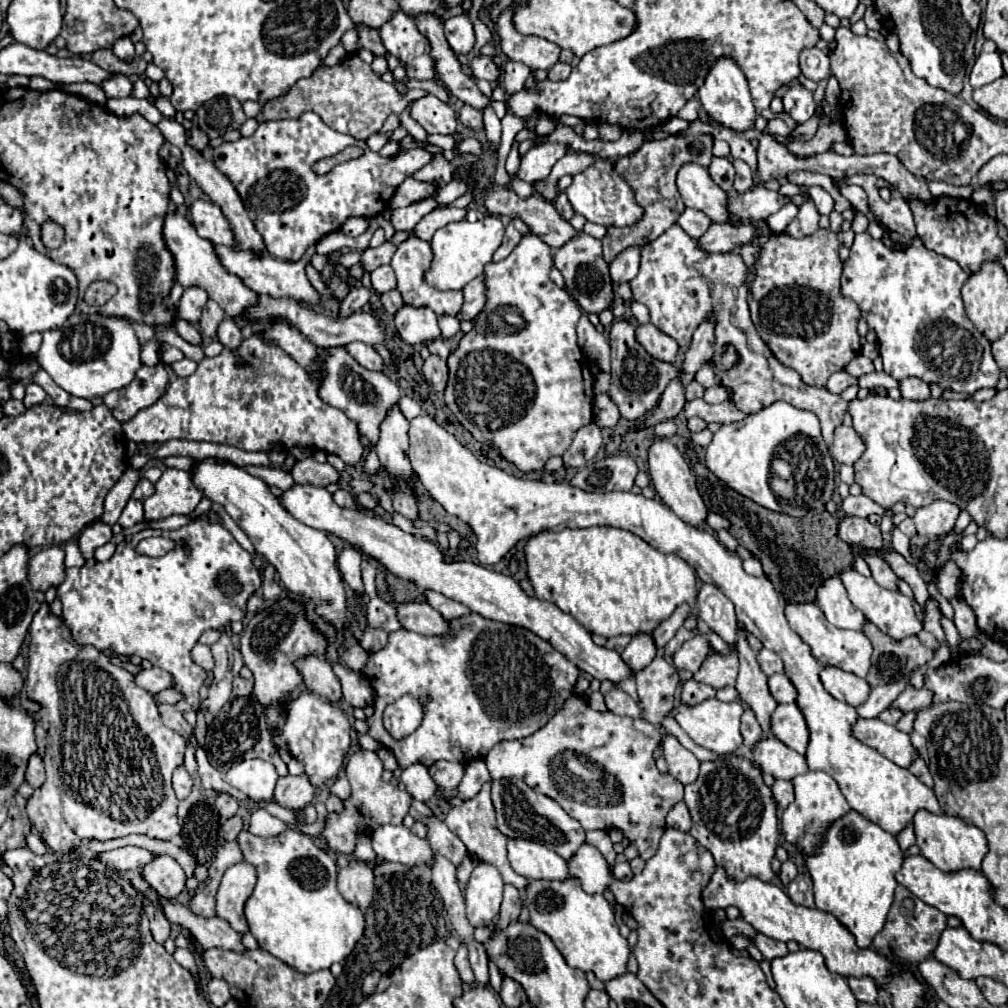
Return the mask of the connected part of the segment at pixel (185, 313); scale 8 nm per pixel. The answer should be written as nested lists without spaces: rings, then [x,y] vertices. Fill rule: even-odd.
[[[186,288],[180,302],[178,302],[178,316],[188,320],[190,324],[196,324],[198,322],[198,316],[202,314],[202,308],[206,306],[208,302],[208,296],[206,296],[206,290],[202,288]]]

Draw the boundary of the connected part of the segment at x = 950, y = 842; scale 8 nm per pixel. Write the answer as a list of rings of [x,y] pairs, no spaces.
[[[918,810],[914,816],[914,834],[916,834],[916,846],[920,848],[920,854],[942,872],[958,872],[966,868],[980,870],[980,864],[988,854],[988,842],[984,832],[948,814],[934,816],[930,812]]]

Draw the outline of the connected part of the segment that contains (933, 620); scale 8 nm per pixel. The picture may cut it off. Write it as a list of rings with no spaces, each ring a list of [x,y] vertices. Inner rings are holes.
[[[928,600],[926,602],[926,620],[924,620],[924,630],[932,632],[940,642],[944,642],[944,630],[940,626],[940,610],[938,610],[938,604],[934,600]]]

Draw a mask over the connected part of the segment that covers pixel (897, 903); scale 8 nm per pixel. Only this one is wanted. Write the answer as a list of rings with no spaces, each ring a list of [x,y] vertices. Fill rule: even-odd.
[[[896,886],[896,894],[894,894],[894,904],[888,912],[888,920],[882,928],[882,932],[878,932],[878,936],[874,938],[872,942],[872,948],[888,958],[898,958],[902,962],[910,962],[910,964],[918,964],[926,958],[932,956],[932,952],[936,950],[938,946],[938,940],[940,940],[940,934],[944,932],[946,928],[946,916],[934,908],[934,906],[928,906],[924,904],[922,900],[914,898],[904,886]],[[906,898],[912,898],[914,900],[914,910],[912,912],[904,912],[902,910],[902,902]]]

